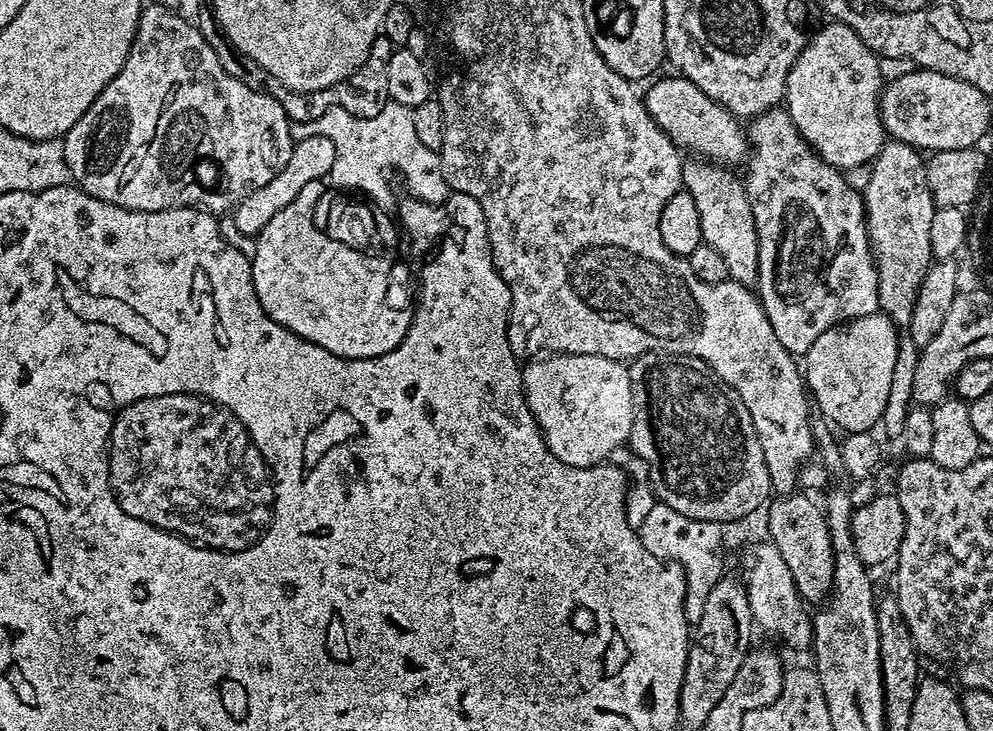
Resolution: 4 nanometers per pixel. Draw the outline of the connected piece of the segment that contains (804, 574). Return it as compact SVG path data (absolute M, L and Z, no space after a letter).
M780 494L767 505L770 543L782 554L800 596L809 605L820 606L832 595L834 554L827 515L819 503L801 494Z

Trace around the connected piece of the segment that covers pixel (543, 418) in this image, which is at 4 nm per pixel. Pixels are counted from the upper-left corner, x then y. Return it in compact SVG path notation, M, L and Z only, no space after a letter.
M548 354L543 358L532 358L523 365L524 397L540 424L546 446L562 462L579 468L589 468L607 461L615 448L628 444L628 435L638 419L636 396L632 393L634 377L619 360L601 356L566 356Z

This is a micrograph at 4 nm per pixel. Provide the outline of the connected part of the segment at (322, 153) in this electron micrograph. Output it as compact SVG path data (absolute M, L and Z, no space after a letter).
M325 135L307 136L306 139L297 141L293 145L290 161L279 171L279 174L266 185L253 188L233 209L232 218L235 228L249 238L259 235L270 219L298 196L298 191L302 190L306 183L325 179L331 173L336 154L334 142Z

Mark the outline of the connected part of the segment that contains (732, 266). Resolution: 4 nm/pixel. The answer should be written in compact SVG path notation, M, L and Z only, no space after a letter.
M703 158L688 159L682 164L682 188L698 205L704 243L714 246L725 260L728 279L755 285L758 278L758 230L754 226L754 210L750 210L750 198L743 179L739 175L736 177L732 173L735 171L725 165L713 164Z

